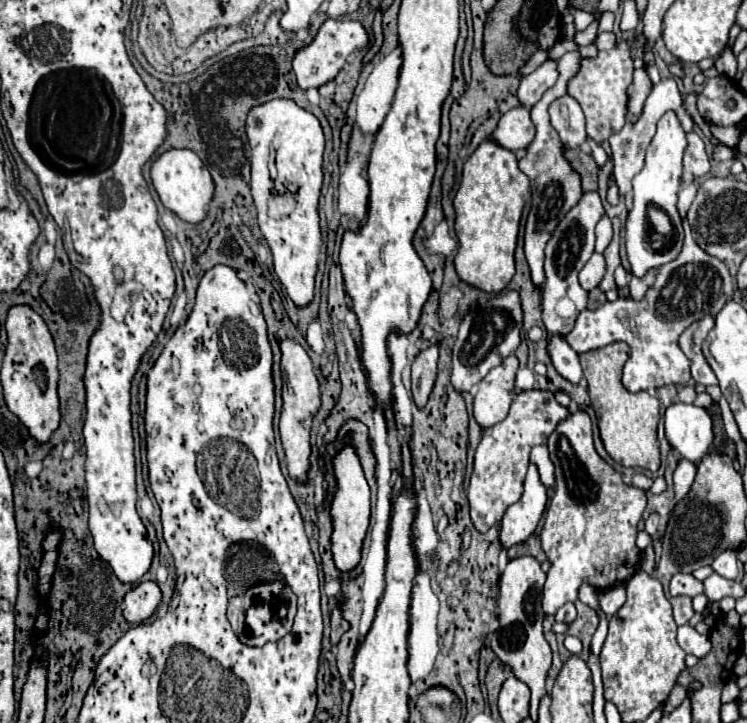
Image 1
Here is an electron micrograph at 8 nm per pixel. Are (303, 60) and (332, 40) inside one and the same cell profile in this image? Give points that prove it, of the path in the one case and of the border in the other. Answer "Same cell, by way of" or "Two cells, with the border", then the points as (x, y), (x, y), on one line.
Same cell, by way of (320, 52)

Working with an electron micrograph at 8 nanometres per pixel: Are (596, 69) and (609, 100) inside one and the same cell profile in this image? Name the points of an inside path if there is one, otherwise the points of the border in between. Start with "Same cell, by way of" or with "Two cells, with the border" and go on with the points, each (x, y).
Same cell, by way of (602, 85)

